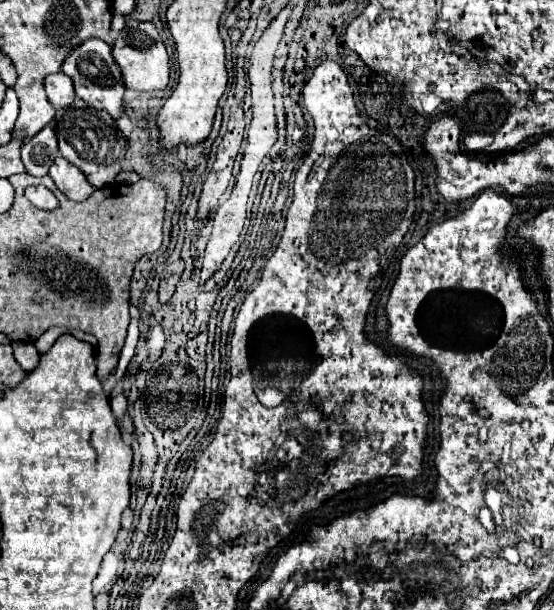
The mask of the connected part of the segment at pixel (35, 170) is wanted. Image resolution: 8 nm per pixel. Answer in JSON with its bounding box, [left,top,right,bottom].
[22,124,58,176]

